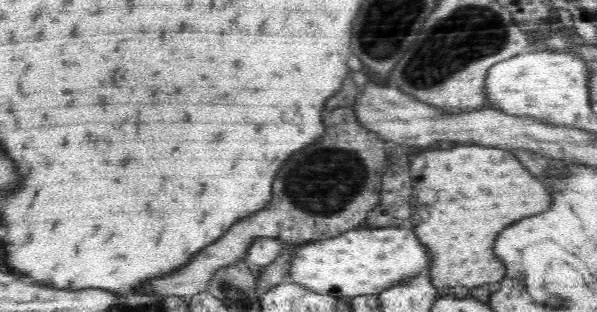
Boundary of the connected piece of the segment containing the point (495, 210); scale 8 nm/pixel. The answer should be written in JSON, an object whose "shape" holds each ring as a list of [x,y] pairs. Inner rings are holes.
{"shape":[[[472,143],[448,150],[428,150],[409,162],[409,170],[414,190],[412,230],[432,256],[427,276],[436,288],[466,286],[472,289],[504,278],[504,264],[500,264],[492,252],[498,232],[550,206],[546,188],[524,170],[514,156],[500,148]],[[422,190],[434,190],[436,204],[418,204],[416,194]]]}

